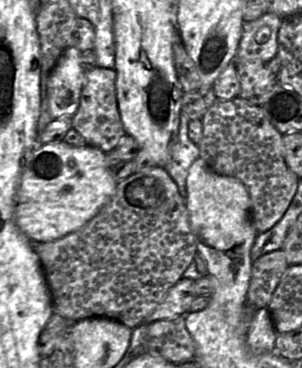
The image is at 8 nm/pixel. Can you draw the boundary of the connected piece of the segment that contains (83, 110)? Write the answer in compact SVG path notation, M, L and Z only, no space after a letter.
M94 67L86 70L80 104L72 116L72 127L84 138L85 145L96 147L104 153L115 150L126 134L116 97L115 69Z

